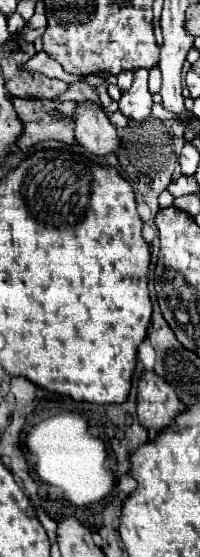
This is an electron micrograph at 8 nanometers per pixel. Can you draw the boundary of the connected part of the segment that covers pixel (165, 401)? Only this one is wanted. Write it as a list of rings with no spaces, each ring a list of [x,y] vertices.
[[[145,370],[137,388],[137,416],[149,432],[163,430],[181,412],[175,390],[153,370]]]

